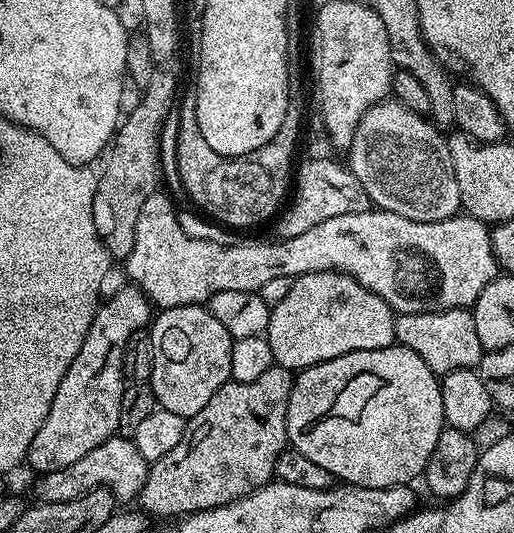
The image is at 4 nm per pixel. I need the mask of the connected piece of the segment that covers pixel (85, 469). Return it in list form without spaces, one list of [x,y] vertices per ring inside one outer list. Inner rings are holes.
[[[120,434],[112,436],[107,442],[95,446],[91,454],[79,458],[79,462],[74,462],[72,466],[67,466],[63,470],[47,472],[36,477],[37,485],[33,492],[36,499],[43,504],[54,504],[55,502],[71,502],[83,494],[87,494],[92,488],[106,488],[112,496],[116,496],[118,501],[136,501],[143,490],[143,482],[149,473],[150,461],[139,454],[139,450],[134,446],[132,439]]]

